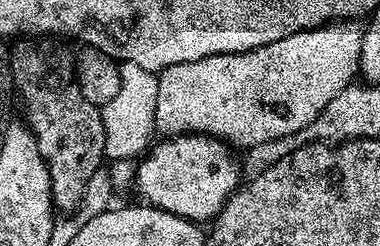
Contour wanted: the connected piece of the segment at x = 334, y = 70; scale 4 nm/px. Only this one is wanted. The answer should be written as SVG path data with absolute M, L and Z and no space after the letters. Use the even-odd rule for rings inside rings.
M337 20L331 24L323 24L321 28L311 28L305 32L290 34L290 38L278 38L278 42L270 42L270 46L258 46L249 52L218 54L210 58L202 58L198 62L182 62L178 66L163 68L157 78L158 102L154 113L156 131L164 138L187 136L189 134L213 136L216 140L222 140L225 144L236 150L239 150L239 148L241 148L241 150L247 150L258 146L262 142L270 142L271 140L277 140L283 136L294 134L298 130L310 126L310 122L314 122L314 118L318 118L318 114L322 114L322 110L326 110L326 105L328 105L336 95L342 94L342 90L346 90L346 86L350 86L357 79L360 70L363 37L364 28L361 27L357 21Z

